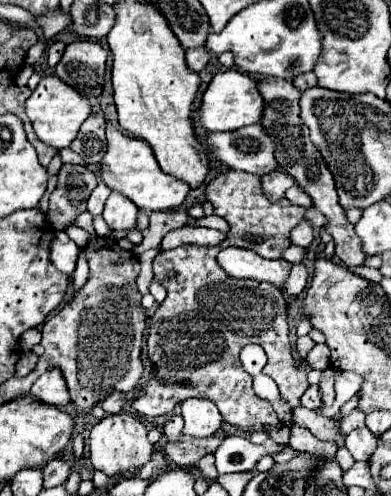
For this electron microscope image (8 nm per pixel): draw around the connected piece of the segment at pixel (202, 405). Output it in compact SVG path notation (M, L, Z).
M201 398L185 400L181 404L181 416L185 420L183 434L195 438L207 438L211 434L217 434L223 424L217 406L211 400L201 400Z

